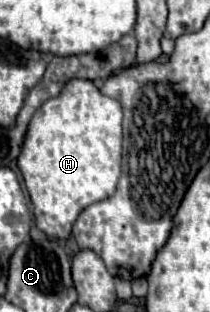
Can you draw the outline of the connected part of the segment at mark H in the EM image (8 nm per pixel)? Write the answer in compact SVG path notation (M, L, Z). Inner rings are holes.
M87 79L67 81L67 85L61 89L57 97L47 99L35 111L33 119L29 121L29 129L27 129L17 165L23 173L25 187L33 203L35 225L49 237L67 239L71 235L71 227L77 215L87 205L107 199L115 193L115 187L121 175L121 141L123 141L121 119L123 119L121 105L115 99L101 95L95 83Z

